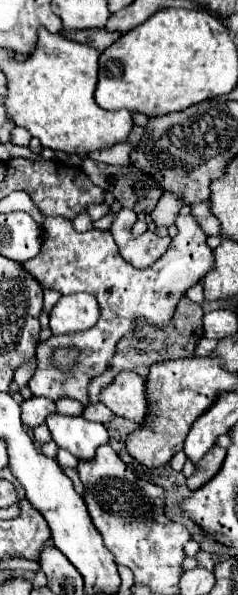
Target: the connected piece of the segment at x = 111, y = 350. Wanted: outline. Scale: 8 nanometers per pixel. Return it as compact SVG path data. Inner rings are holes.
M179 215L175 227L179 233L173 237L169 249L153 265L137 269L119 255L119 247L115 245L109 231L91 229L87 233L77 233L73 231L73 223L69 219L45 217L45 239L41 253L23 263L23 267L41 283L41 287L57 289L62 295L78 292L95 295L101 307L101 317L97 325L85 329L83 333L67 333L67 337L53 335L45 343L37 345L39 365L29 381L29 389L33 395L47 397L51 401L57 401L61 397L79 399L81 403L87 401L89 379L107 369L111 357L115 355L117 341L125 333L133 331L133 321L141 319L153 325L165 325L165 321L173 317L173 309L179 303L179 297L183 297L191 285L205 277L205 273L215 263L213 251L207 245L207 235L193 215ZM65 339L73 339L73 343L67 345L73 345L79 351L79 359L73 365L71 373L61 371L53 365L53 353L59 347L65 347Z

